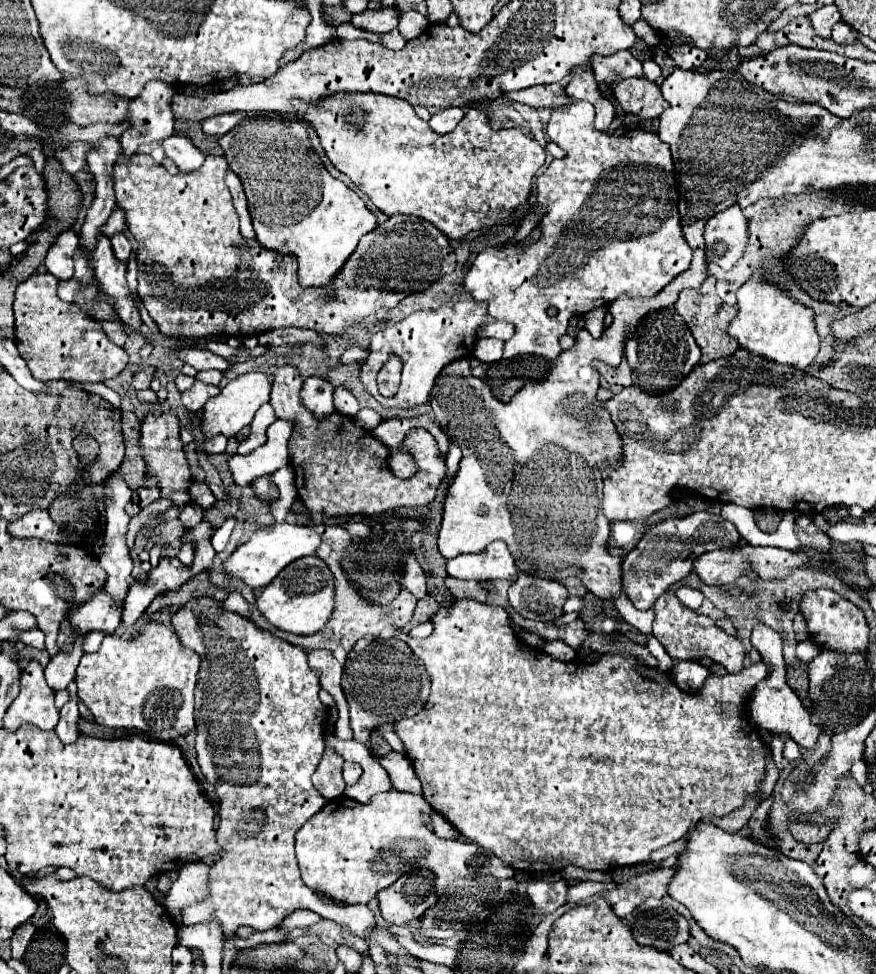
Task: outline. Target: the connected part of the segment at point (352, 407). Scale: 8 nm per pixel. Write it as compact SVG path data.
M339 386L334 391L334 405L342 415L354 416L359 411L357 399L346 388Z

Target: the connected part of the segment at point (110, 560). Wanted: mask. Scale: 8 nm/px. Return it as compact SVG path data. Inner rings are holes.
M112 477L108 483L110 485L106 485L106 533L104 533L102 551L98 553L98 561L100 561L102 569L106 569L106 573L108 573L106 593L124 601L128 587L134 583L134 579L130 575L132 573L132 557L130 557L130 551L126 545L126 533L128 533L128 523L130 523L130 515L126 513L126 505L130 503L132 491L128 489L128 485L120 477Z

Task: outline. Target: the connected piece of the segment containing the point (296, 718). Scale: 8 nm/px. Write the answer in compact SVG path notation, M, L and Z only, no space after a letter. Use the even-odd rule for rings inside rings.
M212 597L190 599L184 607L170 613L170 625L180 641L202 657L194 709L196 759L220 799L218 843L224 849L224 855L210 867L210 897L200 905L186 907L182 911L182 924L218 919L224 933L234 935L242 925L250 925L256 931L274 929L296 909L310 909L326 919L348 925L352 933L364 937L374 925L374 913L368 905L338 907L318 899L304 885L294 853L294 833L328 803L310 779L324 753L322 723L328 719L328 707L318 699L318 677L308 667L304 649L258 629L238 613L226 611L222 601Z

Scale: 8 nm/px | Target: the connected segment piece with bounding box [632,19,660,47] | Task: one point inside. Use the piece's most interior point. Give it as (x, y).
(643, 31)

